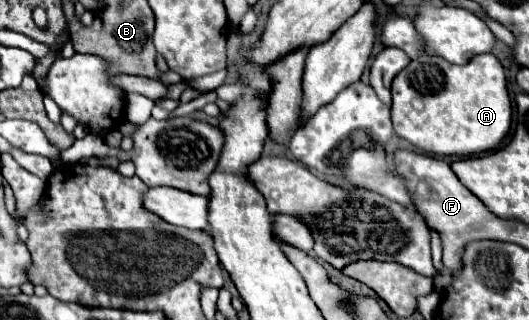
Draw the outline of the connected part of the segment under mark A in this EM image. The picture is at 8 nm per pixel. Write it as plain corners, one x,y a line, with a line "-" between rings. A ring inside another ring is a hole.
481,53
467,65
453,65
437,55
413,59
391,85
391,115
395,133
429,155
481,155
497,149
511,129
511,99
501,61
493,53

